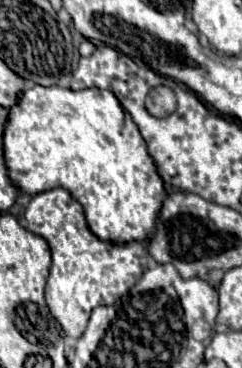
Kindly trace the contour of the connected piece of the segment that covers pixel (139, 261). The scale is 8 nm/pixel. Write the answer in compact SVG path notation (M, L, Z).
M63 187L33 195L25 209L25 219L29 223L27 229L45 237L51 247L53 263L45 287L45 299L51 315L61 323L65 335L81 337L93 307L115 303L137 283L149 265L143 243L133 241L129 245L113 245L95 237L85 223L81 203Z

